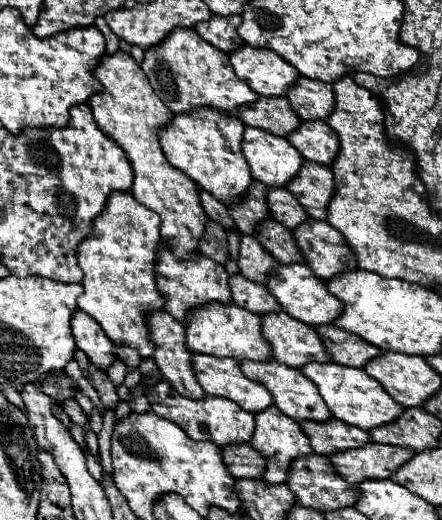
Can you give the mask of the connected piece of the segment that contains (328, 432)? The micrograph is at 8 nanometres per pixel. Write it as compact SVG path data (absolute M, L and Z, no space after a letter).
M329 419L325 423L315 421L299 421L303 433L309 437L311 447L319 455L329 455L335 451L345 451L353 447L363 447L369 443L369 433L357 427L349 427L339 419Z

